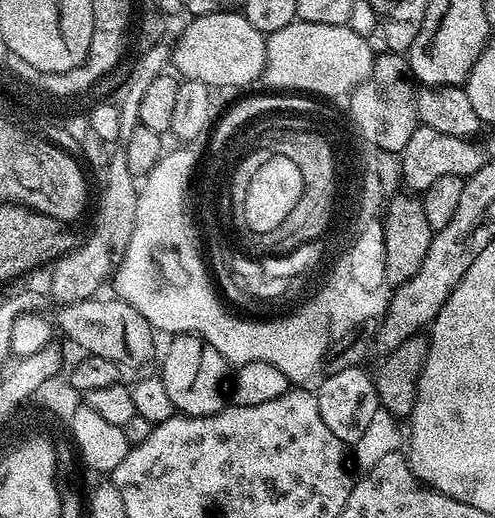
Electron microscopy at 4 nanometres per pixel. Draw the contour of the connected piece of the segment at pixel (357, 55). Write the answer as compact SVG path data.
M295 19L267 36L263 82L284 91L288 87L316 89L316 94L338 93L368 71L371 42L352 31L349 25L308 23Z

